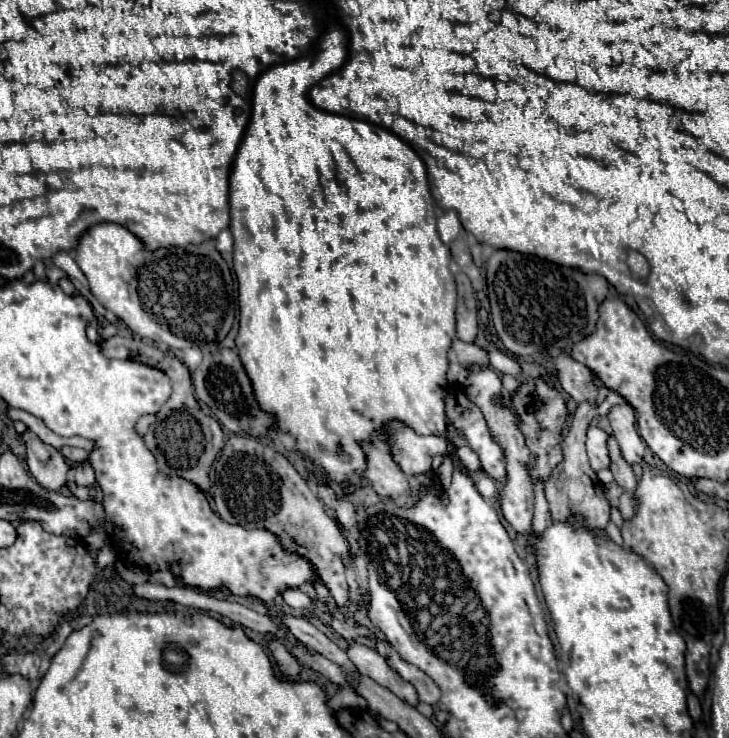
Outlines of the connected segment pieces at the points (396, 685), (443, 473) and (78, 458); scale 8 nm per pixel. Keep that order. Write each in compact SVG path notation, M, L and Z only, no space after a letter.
M348 642L346 654L360 674L370 676L374 682L388 688L390 692L394 692L400 700L408 702L410 706L418 704L418 694L416 694L414 686L410 686L406 680L402 680L400 674L394 672L374 648L360 644L360 642Z
M450 456L443 459L441 466L438 469L439 478L443 487L450 486L453 473L453 461Z
M62 448L60 452L64 454L64 458L72 460L72 462L86 462L90 456L90 452L86 452L82 448Z

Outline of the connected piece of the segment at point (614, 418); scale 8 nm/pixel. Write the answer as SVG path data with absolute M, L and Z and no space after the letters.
M628 403L612 406L608 410L608 422L612 426L614 438L620 444L622 456L626 458L628 464L644 462L644 452L646 452L646 444L636 430L635 421L634 408Z

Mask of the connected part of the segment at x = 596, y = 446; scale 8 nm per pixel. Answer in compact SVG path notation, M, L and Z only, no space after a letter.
M594 424L586 432L586 452L588 452L588 458L590 458L590 466L596 472L610 466L606 438L608 438L608 434L604 430L600 430L598 426L594 426Z

